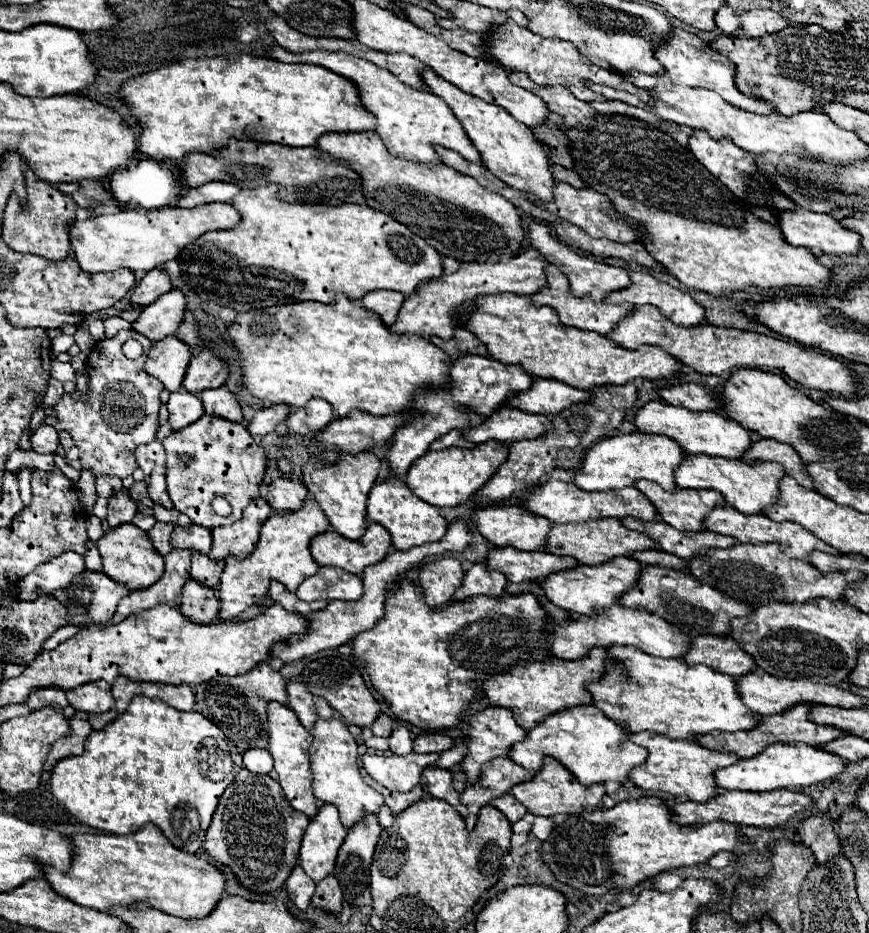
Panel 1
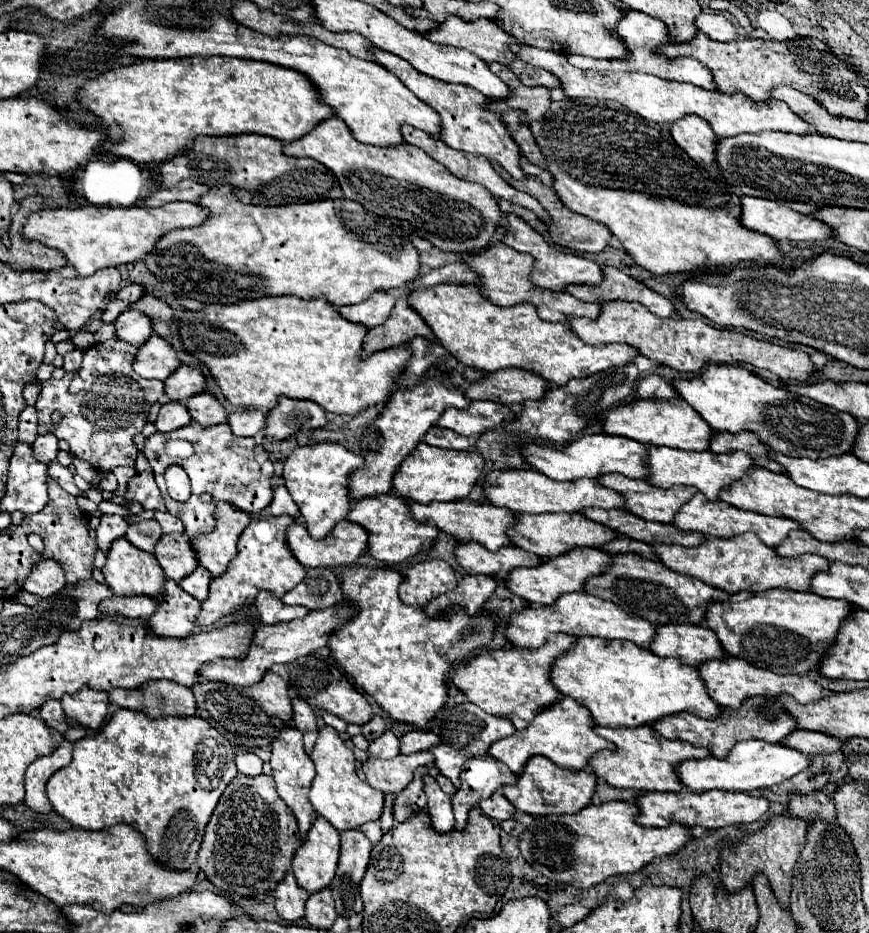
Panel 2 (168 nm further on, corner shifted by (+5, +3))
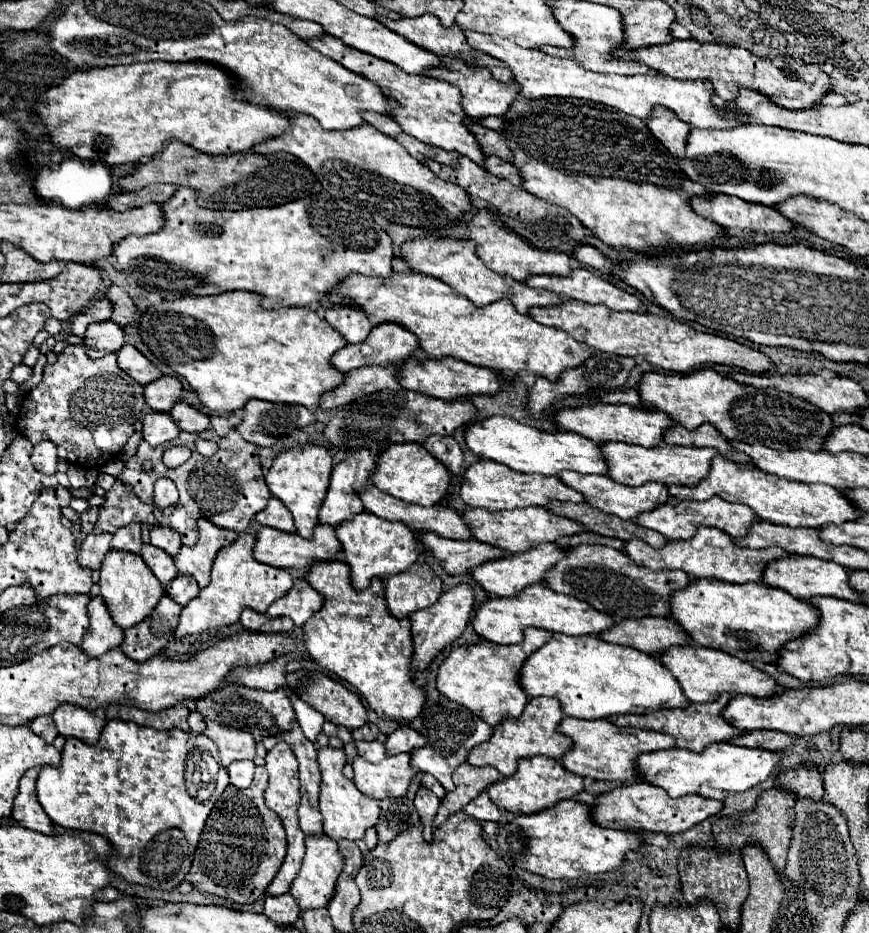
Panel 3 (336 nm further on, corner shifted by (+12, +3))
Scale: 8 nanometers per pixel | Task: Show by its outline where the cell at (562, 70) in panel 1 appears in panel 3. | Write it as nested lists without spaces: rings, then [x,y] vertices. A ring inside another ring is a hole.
[[[422,15],[422,17],[416,17],[416,19],[398,19],[398,21],[392,21],[388,17],[378,17],[380,23],[384,23],[388,29],[396,31],[398,35],[406,37],[408,41],[412,43],[418,43],[420,47],[436,53],[436,55],[448,55],[448,57],[456,57],[456,59],[462,59],[466,63],[472,63],[472,65],[478,65],[478,67],[488,67],[490,73],[502,81],[502,83],[512,83],[514,81],[514,75],[512,71],[506,67],[506,63],[500,63],[496,57],[490,57],[490,55],[482,55],[482,51],[476,51],[468,45],[466,37],[464,37],[464,31],[458,27],[458,25],[452,25],[452,27],[444,27],[440,23],[440,19],[436,19],[436,15]]]

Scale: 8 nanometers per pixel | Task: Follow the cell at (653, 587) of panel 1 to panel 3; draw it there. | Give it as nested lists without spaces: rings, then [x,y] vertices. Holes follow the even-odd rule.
[[[580,545],[568,551],[568,557],[562,559],[550,573],[546,581],[554,591],[578,597],[598,611],[612,615],[616,621],[624,619],[640,619],[640,617],[670,617],[670,597],[674,591],[686,589],[690,585],[690,577],[684,571],[652,571],[648,567],[636,565],[624,551],[616,551],[600,545]]]

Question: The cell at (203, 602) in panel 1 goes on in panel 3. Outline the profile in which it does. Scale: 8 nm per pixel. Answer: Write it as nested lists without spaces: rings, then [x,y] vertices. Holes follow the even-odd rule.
[[[164,595],[142,623],[126,629],[126,639],[120,649],[128,653],[134,661],[146,661],[162,649],[162,643],[174,637],[180,613],[182,605],[178,605],[172,597]]]

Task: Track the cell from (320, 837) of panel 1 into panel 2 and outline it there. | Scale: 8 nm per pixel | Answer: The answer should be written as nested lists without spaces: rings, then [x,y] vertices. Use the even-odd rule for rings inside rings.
[[[317,817],[303,841],[301,849],[293,857],[293,875],[309,895],[327,889],[335,877],[339,861],[339,831]]]

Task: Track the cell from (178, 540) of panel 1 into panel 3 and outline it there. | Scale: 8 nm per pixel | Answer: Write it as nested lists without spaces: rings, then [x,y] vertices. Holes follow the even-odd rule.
[[[144,543],[140,555],[146,561],[146,565],[152,569],[152,573],[158,577],[162,587],[168,587],[168,583],[174,577],[178,577],[178,569],[174,565],[174,559],[166,551],[162,551],[160,547],[154,547],[152,543]]]

